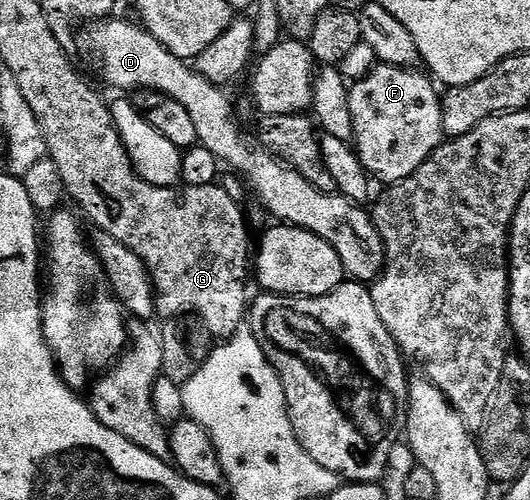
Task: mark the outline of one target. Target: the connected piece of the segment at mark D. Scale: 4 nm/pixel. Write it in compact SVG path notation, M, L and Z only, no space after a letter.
M107 18L101 22L95 23L89 29L90 32L90 52L98 59L98 64L102 67L102 76L114 88L123 88L123 93L130 94L135 90L144 88L154 88L158 92L168 94L188 110L188 115L192 117L192 122L196 125L196 134L201 144L212 154L216 154L219 162L231 164L240 175L246 176L248 183L254 187L256 195L262 199L262 204L275 216L275 221L283 225L294 225L298 228L304 228L312 231L314 234L324 238L325 242L331 244L332 248L340 256L343 262L345 275L354 282L373 282L382 274L386 267L386 251L384 242L374 225L373 215L365 207L353 204L345 196L322 192L316 186L308 182L295 168L287 166L283 160L278 160L267 148L262 147L257 139L248 137L242 133L242 128L238 125L238 116L234 113L234 104L226 97L227 89L225 87L208 82L198 72L197 67L191 66L187 61L182 60L176 54L162 45L153 34L147 32L141 23L130 20L114 20Z

